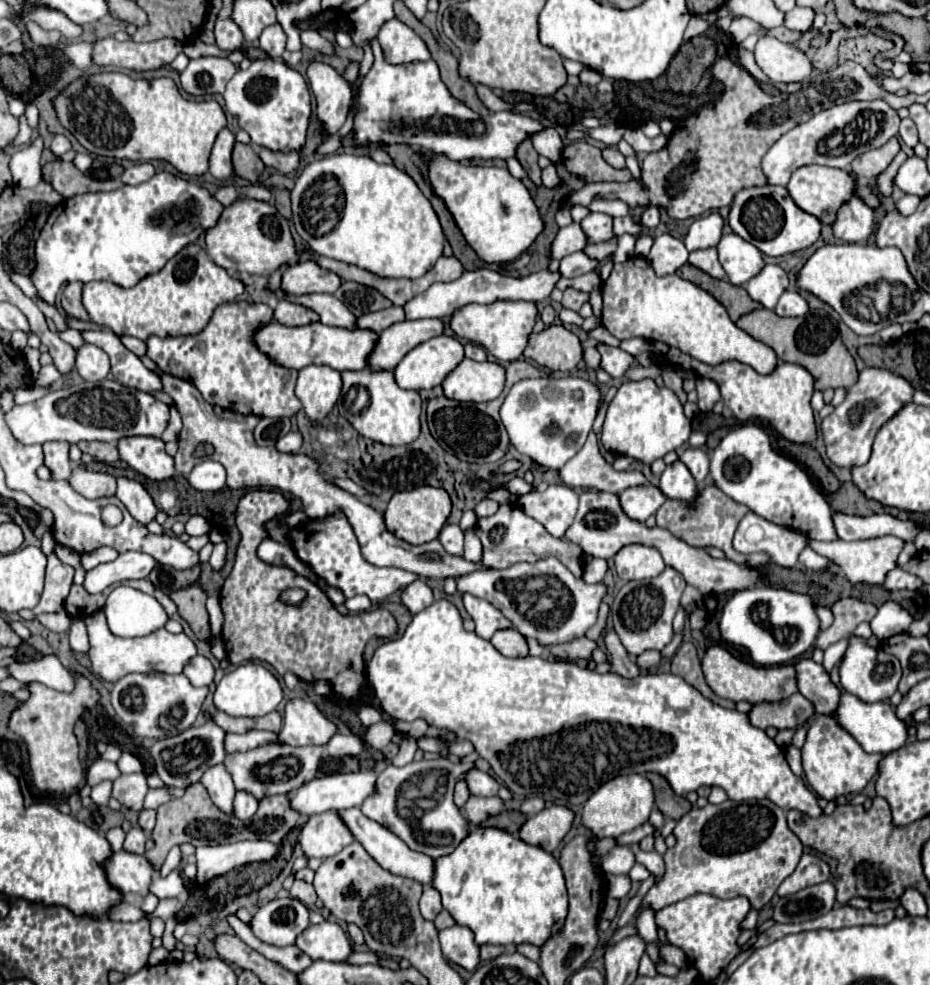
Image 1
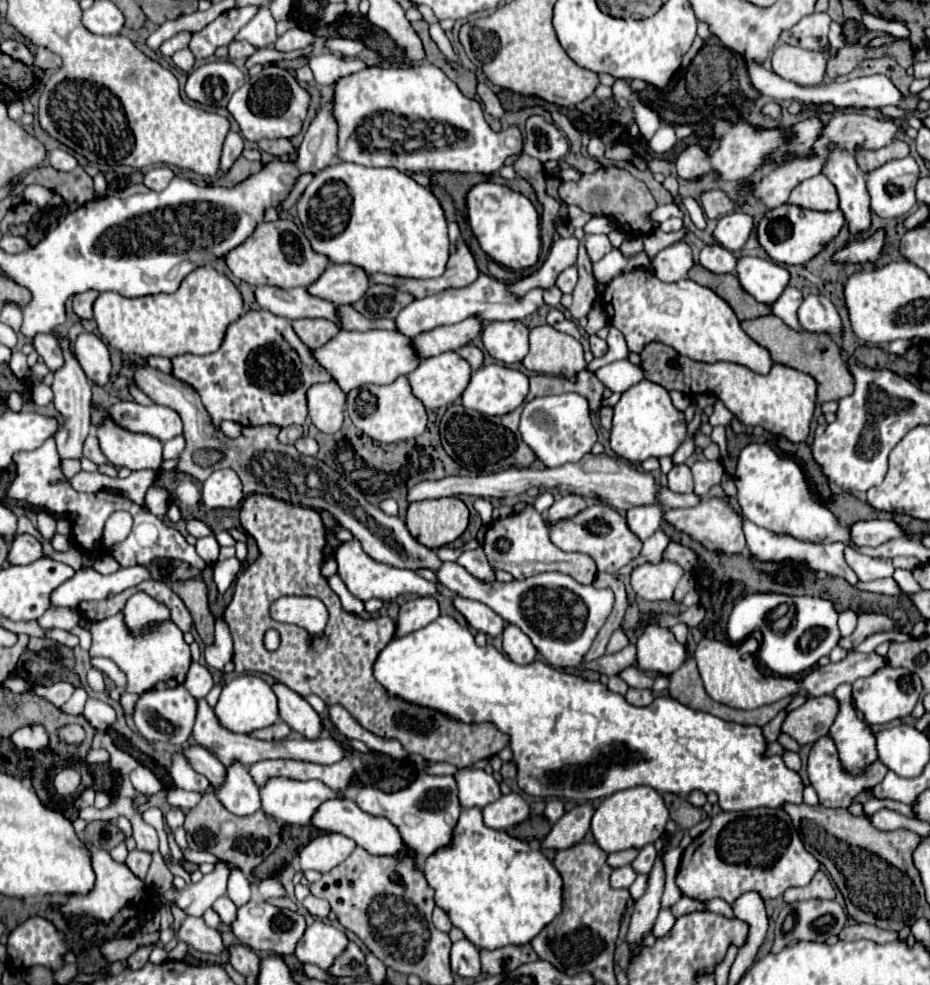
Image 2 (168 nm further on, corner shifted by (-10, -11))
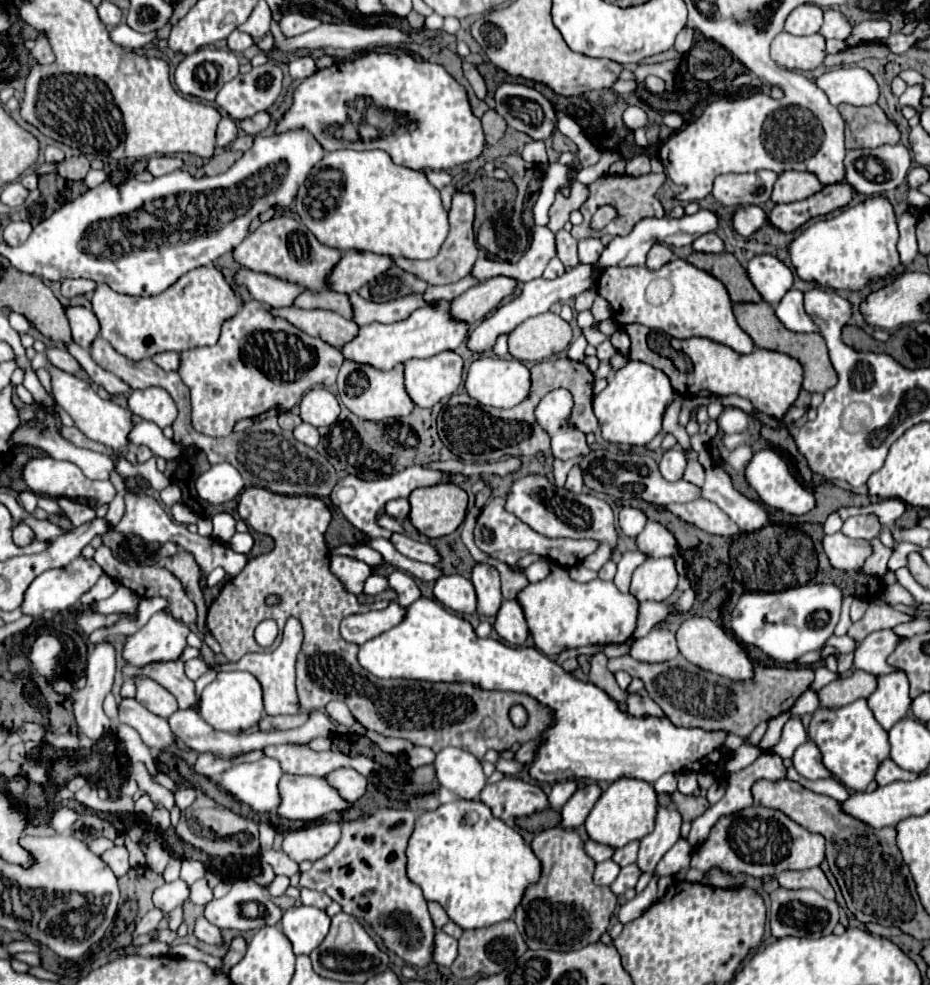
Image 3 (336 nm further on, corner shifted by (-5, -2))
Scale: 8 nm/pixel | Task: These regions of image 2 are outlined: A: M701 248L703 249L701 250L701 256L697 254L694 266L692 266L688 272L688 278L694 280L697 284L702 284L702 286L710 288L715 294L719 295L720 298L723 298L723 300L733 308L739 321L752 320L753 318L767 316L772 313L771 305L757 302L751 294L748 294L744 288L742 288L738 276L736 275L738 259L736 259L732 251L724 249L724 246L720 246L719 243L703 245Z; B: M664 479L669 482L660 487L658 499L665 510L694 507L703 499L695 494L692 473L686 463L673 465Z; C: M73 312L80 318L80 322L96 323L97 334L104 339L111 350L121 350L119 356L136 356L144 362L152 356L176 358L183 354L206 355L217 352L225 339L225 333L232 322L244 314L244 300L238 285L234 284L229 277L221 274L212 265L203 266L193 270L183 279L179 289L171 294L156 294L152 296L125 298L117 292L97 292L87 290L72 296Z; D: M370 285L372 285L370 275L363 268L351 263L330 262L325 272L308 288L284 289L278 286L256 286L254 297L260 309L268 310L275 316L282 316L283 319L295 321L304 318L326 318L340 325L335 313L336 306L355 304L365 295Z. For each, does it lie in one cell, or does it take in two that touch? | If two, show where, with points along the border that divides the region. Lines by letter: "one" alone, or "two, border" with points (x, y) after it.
A: two, border (696, 262), (713, 272), (735, 273)
B: two, border (663, 485), (679, 493), (694, 491)
C: two, border (100, 292), (92, 304), (92, 320)
D: two, border (307, 288), (311, 294), (322, 297), (335, 306)

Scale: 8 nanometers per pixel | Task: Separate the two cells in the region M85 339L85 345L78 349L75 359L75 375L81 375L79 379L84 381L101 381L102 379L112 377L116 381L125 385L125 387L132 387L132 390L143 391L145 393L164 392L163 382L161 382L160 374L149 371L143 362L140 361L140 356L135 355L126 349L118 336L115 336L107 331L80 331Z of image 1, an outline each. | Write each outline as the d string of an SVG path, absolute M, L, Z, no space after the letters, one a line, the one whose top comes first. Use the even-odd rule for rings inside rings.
M80 331L86 343L92 343L101 347L107 355L111 363L111 377L116 381L132 387L132 390L143 391L145 393L164 392L163 382L161 382L160 374L149 371L140 356L135 355L126 349L118 336L107 331Z
M86 343L78 349L75 359L75 375L81 375L79 379L84 381L101 381L111 377L111 363L109 355L92 343Z

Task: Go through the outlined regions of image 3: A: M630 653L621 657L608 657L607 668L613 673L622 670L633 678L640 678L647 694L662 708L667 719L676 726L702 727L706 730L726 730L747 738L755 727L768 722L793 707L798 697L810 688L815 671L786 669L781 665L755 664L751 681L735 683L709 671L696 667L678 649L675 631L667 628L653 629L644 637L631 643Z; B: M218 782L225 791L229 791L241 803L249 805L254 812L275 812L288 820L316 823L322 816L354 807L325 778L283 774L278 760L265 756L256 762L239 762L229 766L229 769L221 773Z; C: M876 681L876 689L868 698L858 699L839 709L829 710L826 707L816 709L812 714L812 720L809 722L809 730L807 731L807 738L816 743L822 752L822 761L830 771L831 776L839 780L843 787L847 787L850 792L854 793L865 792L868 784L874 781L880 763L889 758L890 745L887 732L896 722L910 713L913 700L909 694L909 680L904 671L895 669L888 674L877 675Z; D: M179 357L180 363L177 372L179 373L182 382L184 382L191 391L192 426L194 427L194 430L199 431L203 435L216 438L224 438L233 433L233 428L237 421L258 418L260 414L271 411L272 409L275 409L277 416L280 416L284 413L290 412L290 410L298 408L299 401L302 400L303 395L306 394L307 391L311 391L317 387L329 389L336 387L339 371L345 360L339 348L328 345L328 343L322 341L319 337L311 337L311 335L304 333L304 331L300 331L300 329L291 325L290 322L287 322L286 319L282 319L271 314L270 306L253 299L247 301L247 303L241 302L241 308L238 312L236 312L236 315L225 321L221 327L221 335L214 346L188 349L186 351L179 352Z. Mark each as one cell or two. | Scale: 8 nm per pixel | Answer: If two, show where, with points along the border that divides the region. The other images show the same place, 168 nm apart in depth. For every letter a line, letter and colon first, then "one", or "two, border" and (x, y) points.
A: two, border (629, 654), (643, 662), (669, 660), (679, 654)
B: two, border (283, 774), (278, 783), (278, 793), (281, 801), (276, 812)
C: two, border (867, 698), (866, 704), (873, 717), (887, 731)
D: one

